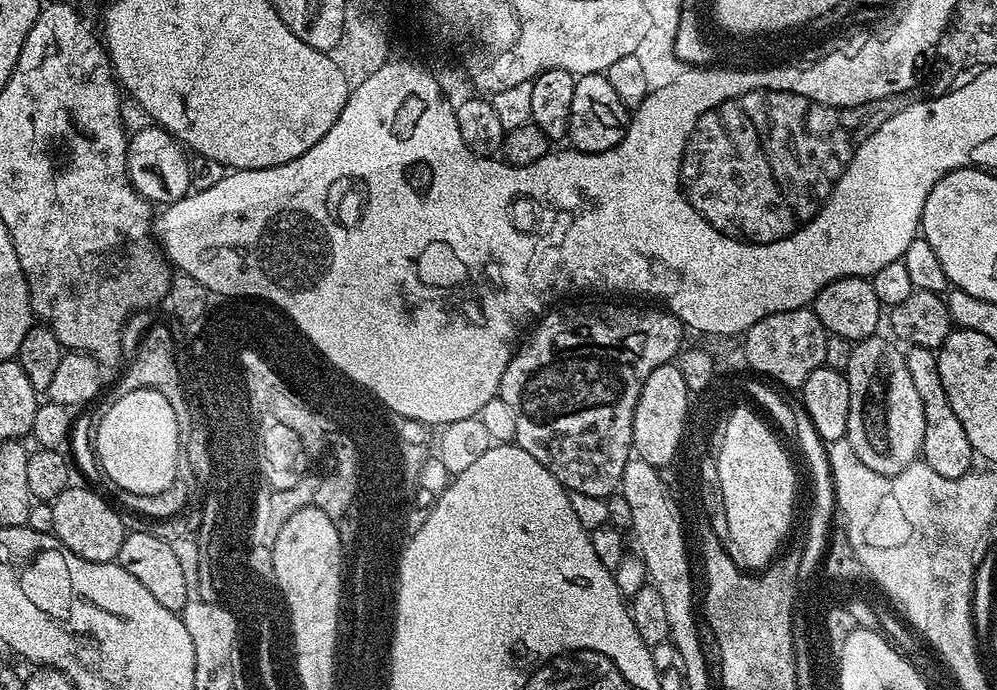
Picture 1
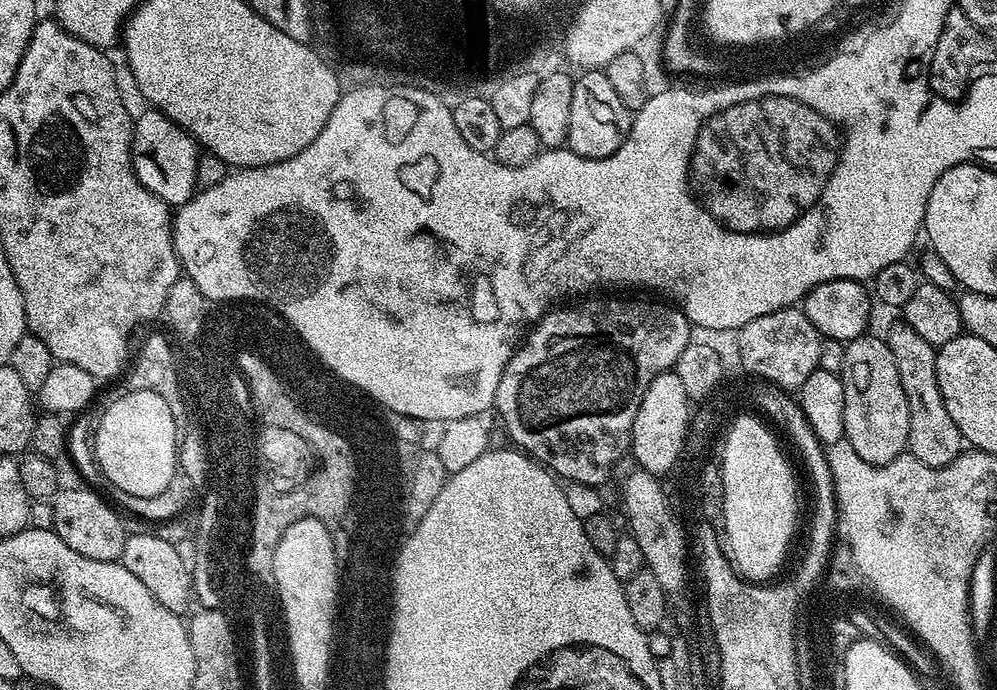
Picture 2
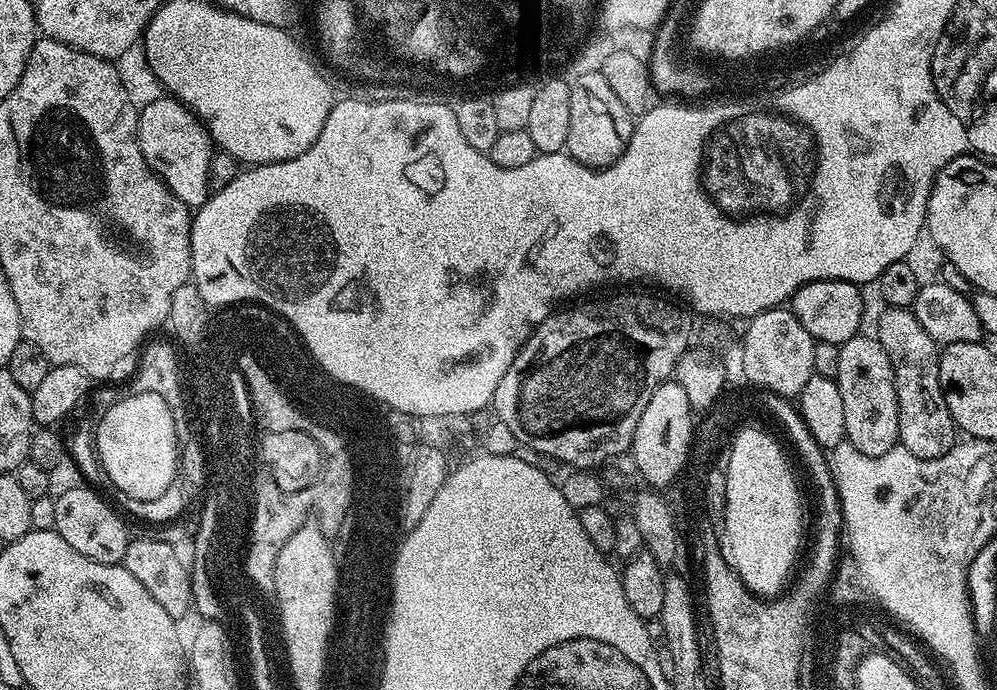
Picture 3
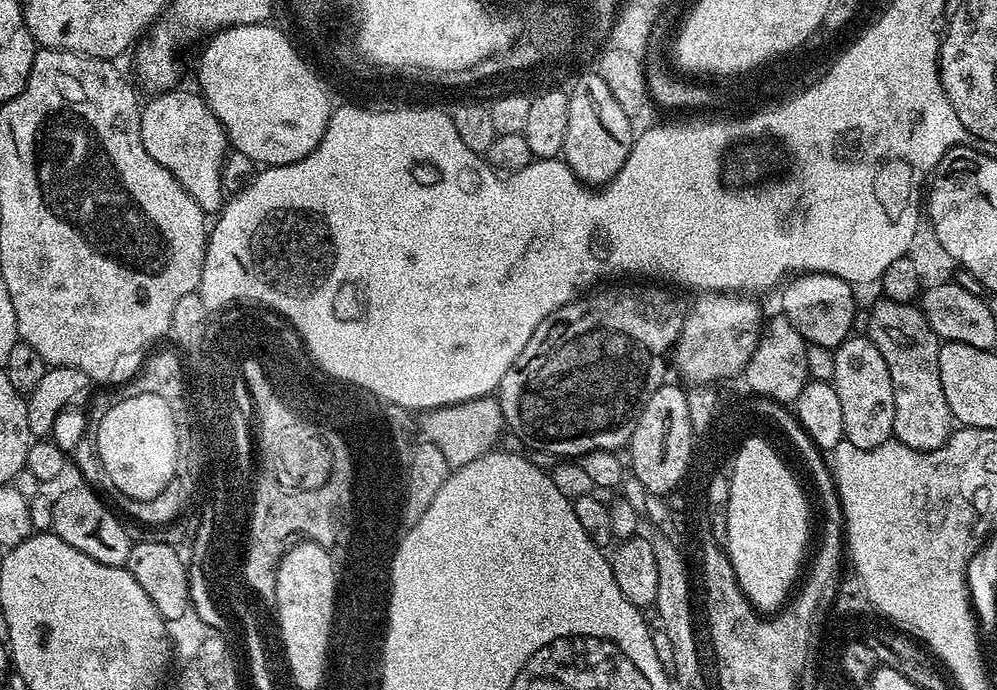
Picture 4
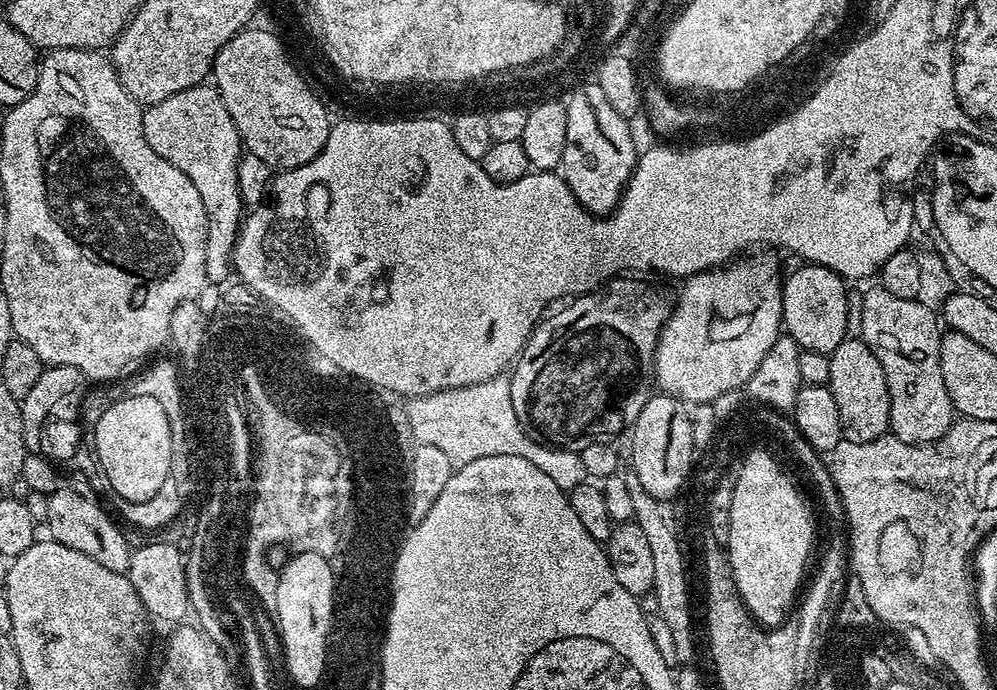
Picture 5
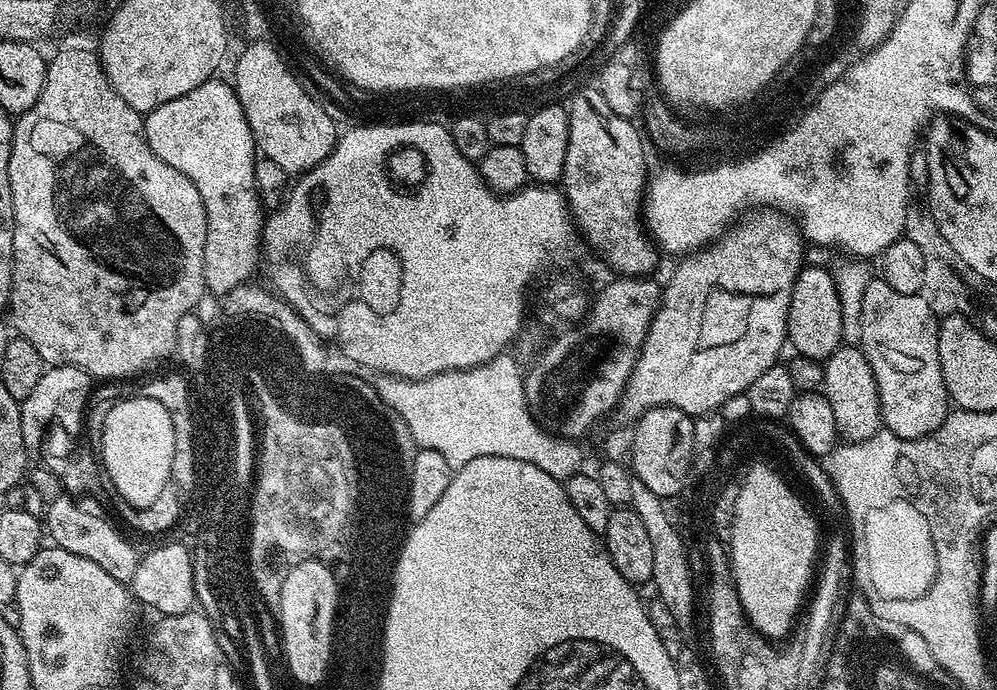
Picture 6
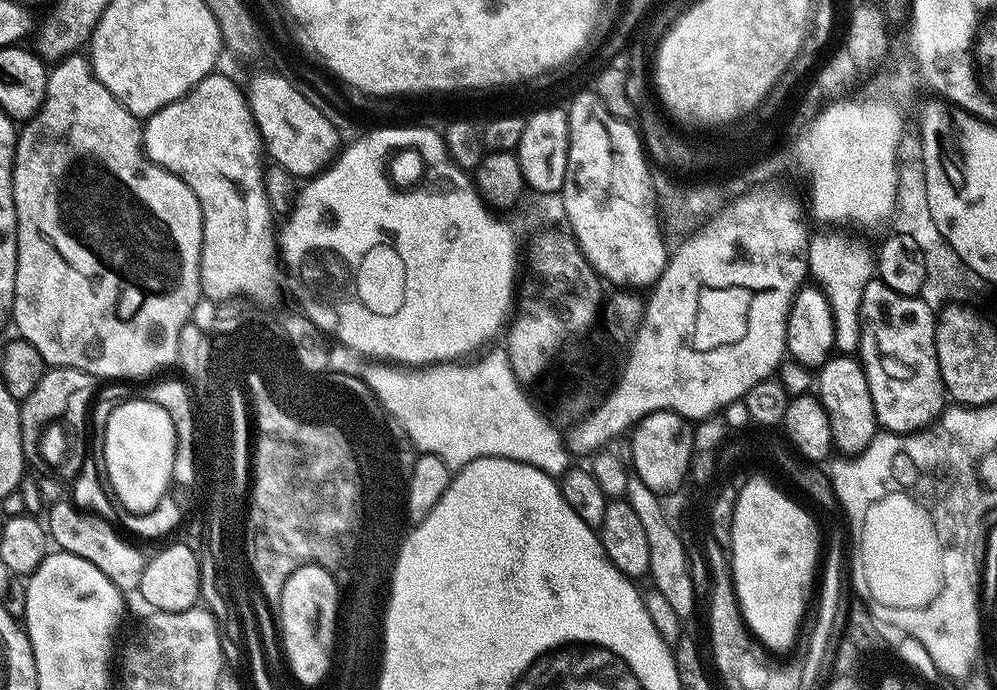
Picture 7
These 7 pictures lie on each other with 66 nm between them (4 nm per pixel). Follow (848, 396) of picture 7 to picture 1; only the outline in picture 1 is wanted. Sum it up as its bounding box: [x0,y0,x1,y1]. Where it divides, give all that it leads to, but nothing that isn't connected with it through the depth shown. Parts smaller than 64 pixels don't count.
[846,334,926,476]

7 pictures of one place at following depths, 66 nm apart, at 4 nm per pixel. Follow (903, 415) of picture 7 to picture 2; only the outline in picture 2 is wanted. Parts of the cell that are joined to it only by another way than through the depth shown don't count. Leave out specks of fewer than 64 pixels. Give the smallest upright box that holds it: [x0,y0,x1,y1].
[886,322,966,468]

